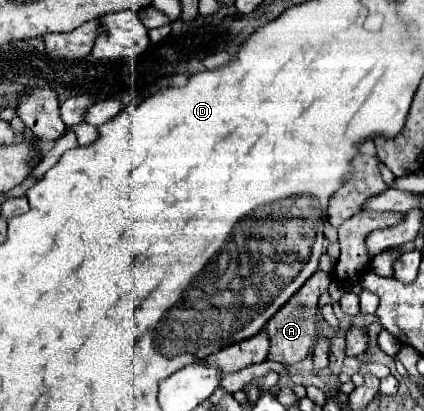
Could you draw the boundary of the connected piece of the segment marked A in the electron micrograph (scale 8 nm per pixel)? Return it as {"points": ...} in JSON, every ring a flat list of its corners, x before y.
{"points":[[315,271,311,279,305,281,305,285,267,321,265,331,271,337,271,349,269,349,269,359,271,361,301,361,305,355,313,351,313,343,319,337,319,327,317,327,317,299,321,293,329,289,329,275,325,271]]}

